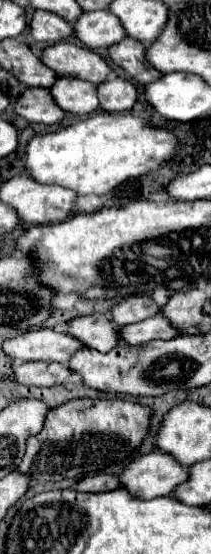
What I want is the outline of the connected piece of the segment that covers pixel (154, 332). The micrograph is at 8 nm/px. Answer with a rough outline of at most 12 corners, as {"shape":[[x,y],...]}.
{"shape":[[164,315],[124,327],[120,337],[128,345],[154,339],[174,339],[178,331]]}

